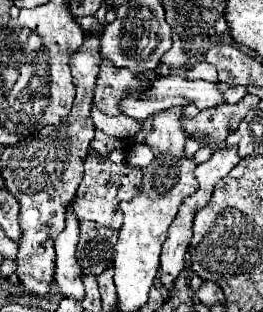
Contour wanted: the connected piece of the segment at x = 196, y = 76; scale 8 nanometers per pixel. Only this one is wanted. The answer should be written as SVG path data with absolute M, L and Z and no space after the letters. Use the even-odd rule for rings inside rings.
M199 62L195 68L187 70L185 72L185 78L191 78L191 80L207 80L207 82L217 82L217 70L207 64L207 62Z

